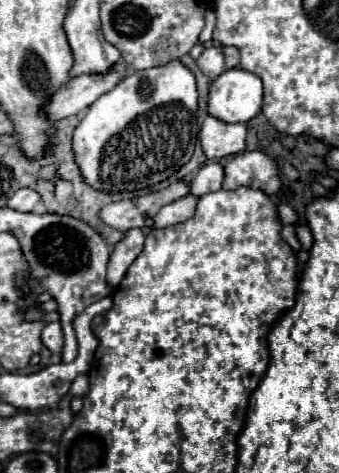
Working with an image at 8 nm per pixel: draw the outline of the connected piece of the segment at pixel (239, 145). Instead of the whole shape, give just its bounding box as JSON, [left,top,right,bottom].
[201,116,245,160]

